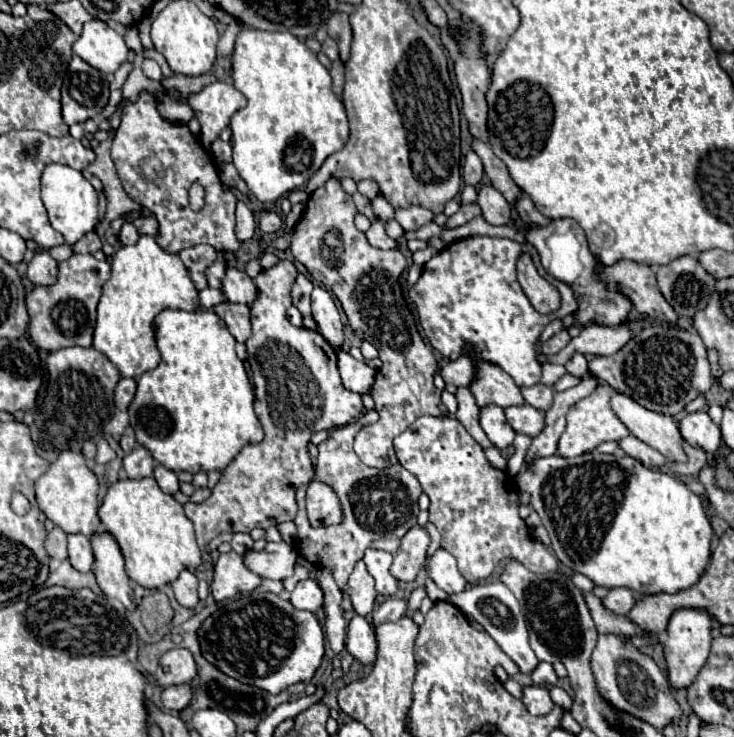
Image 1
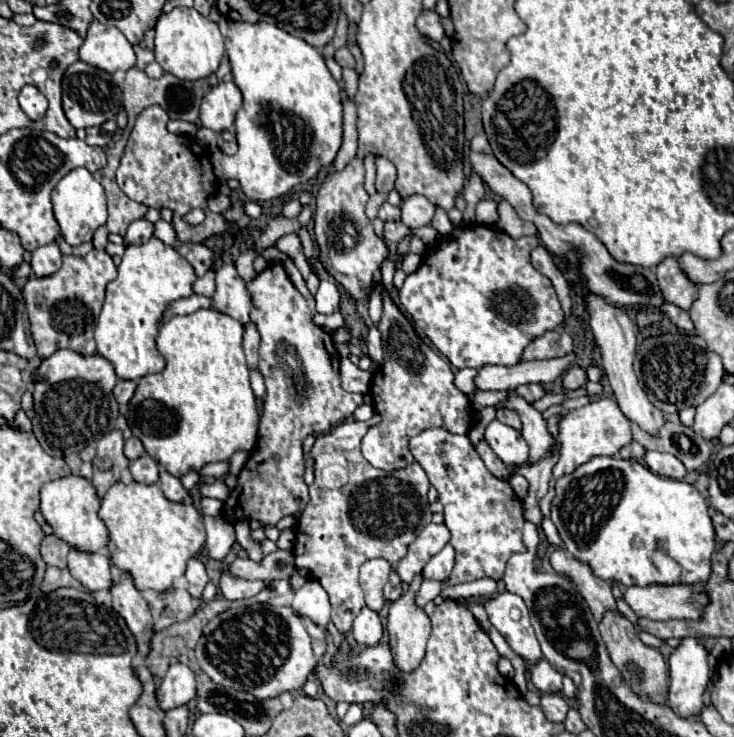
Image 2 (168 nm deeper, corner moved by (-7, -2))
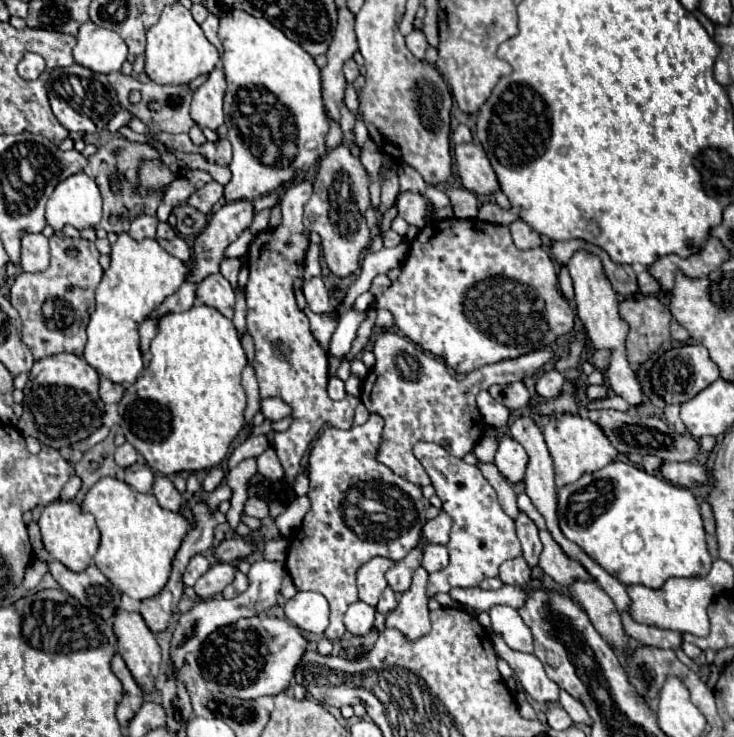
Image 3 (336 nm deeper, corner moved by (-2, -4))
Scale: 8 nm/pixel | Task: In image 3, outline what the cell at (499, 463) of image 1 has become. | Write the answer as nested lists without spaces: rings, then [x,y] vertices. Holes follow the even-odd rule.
[[[519,513],[517,521],[515,521],[515,527],[517,527],[517,537],[521,541],[523,557],[525,557],[529,567],[535,567],[537,559],[539,559],[539,553],[543,549],[541,541],[539,541],[539,531],[537,531],[535,523],[525,513]]]

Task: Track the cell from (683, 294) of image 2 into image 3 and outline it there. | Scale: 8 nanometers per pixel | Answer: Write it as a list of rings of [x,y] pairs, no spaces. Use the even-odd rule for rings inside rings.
[[[641,271],[637,275],[637,281],[639,281],[639,293],[641,295],[663,295],[659,289],[659,283],[647,271]]]

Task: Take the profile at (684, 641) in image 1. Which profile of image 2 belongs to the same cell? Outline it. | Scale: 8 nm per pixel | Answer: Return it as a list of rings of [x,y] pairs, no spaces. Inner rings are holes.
[[[682,637],[680,645],[672,651],[668,659],[670,669],[670,689],[668,689],[668,703],[672,711],[680,717],[690,717],[702,709],[702,695],[710,681],[710,667],[708,667],[708,649],[702,645],[698,637]]]

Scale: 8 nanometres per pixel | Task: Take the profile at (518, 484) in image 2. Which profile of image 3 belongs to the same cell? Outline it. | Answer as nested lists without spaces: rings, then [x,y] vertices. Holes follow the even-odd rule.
[[[521,493],[521,495],[517,497],[517,501],[519,501],[519,511],[521,511],[521,513],[525,513],[525,515],[527,515],[527,517],[531,517],[531,519],[535,519],[535,517],[537,517],[537,509],[533,507],[531,499],[529,499],[525,493]]]

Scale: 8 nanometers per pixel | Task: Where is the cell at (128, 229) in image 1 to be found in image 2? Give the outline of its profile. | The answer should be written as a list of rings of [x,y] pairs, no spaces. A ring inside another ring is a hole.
[[[138,219],[134,223],[130,223],[128,227],[128,233],[124,235],[124,243],[126,245],[140,245],[140,243],[146,243],[154,233],[154,225],[146,219]]]

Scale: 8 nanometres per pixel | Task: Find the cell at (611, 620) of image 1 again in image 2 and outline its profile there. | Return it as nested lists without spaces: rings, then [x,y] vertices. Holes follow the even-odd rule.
[[[556,549],[552,555],[550,555],[550,561],[552,561],[552,567],[556,573],[562,573],[562,575],[568,575],[580,595],[586,599],[590,611],[596,615],[596,619],[600,621],[608,611],[612,613],[620,613],[618,607],[616,607],[616,599],[610,591],[610,585],[598,577],[594,577],[594,573],[590,571],[588,565],[576,561],[576,559],[568,559],[566,557],[566,551],[564,549]]]

